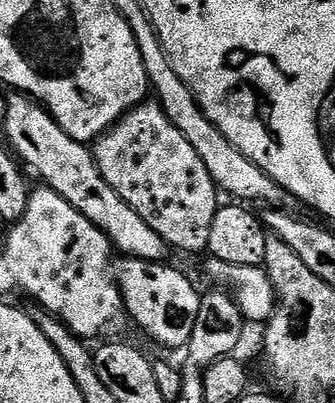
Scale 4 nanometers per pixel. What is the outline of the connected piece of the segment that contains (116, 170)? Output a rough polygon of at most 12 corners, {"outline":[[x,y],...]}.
{"outline":[[156,102],[92,145],[107,186],[204,253],[219,189]]}

